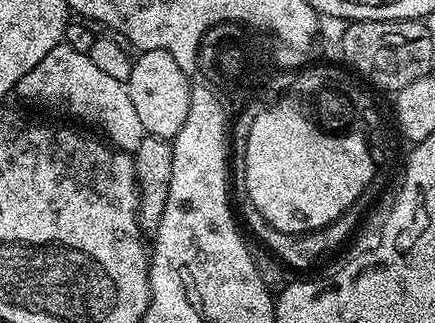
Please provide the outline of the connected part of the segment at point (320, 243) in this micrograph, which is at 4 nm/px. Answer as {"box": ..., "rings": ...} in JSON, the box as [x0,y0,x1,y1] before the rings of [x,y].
{"box":[232,162,366,270],"rings":[[[242,162],[235,163],[232,168],[232,200],[236,205],[236,212],[241,223],[245,227],[246,224],[250,227],[250,232],[254,235],[253,239],[290,270],[292,268],[310,268],[317,260],[324,259],[329,252],[344,247],[349,242],[350,235],[357,230],[358,223],[361,222],[362,215],[366,212],[365,203],[359,202],[353,204],[340,218],[328,222],[328,226],[320,226],[316,230],[307,232],[276,230],[276,226],[269,224],[264,218],[264,214],[260,214],[260,210],[256,210],[256,206],[252,206],[252,198],[248,198],[246,193],[246,166]]]}

